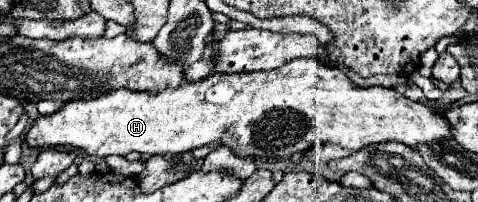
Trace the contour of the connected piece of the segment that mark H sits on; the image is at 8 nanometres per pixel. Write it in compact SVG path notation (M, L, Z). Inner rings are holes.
M293 59L273 71L253 71L237 75L211 75L197 83L183 81L177 89L163 89L161 93L141 93L117 89L89 101L65 103L57 113L39 117L29 129L27 143L31 147L71 145L83 149L87 155L109 157L139 151L141 155L179 155L195 147L229 147L239 157L289 157L297 151L307 151L317 141L337 143L347 149L363 149L371 143L397 141L405 145L431 143L435 139L451 137L449 123L437 115L433 107L411 101L395 89L359 87L343 71L321 63L319 59Z

